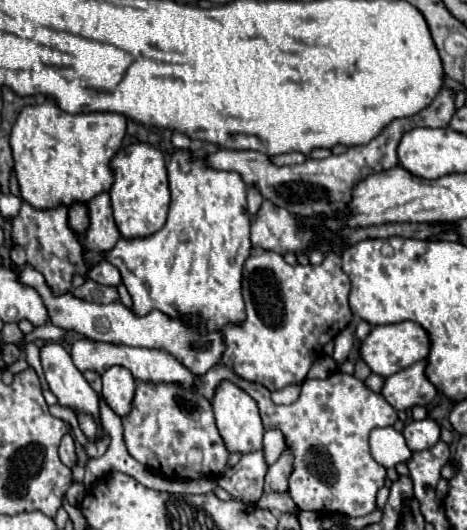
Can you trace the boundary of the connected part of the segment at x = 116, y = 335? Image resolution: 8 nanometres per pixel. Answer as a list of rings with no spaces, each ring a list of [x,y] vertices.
[[[30,266],[16,268],[20,272],[20,280],[28,286],[34,286],[38,294],[42,296],[50,322],[64,328],[64,330],[74,330],[90,340],[98,342],[112,342],[112,344],[126,344],[126,346],[142,346],[142,348],[162,348],[176,356],[186,368],[190,368],[194,374],[202,374],[214,364],[220,362],[222,356],[222,332],[200,332],[196,328],[188,328],[182,324],[182,320],[168,318],[166,314],[154,310],[142,318],[134,316],[132,310],[124,308],[120,302],[110,302],[110,304],[94,304],[94,302],[84,302],[74,298],[72,294],[66,296],[52,296],[50,288],[46,288],[46,282],[42,280],[40,272],[34,272]]]

